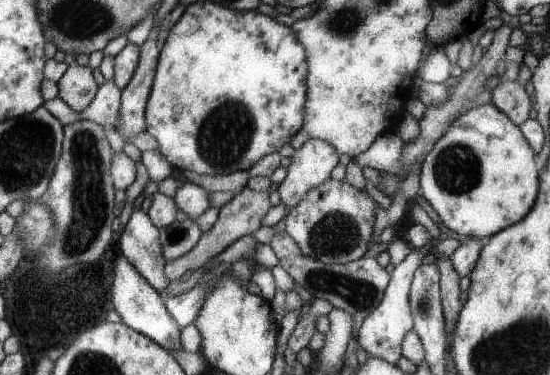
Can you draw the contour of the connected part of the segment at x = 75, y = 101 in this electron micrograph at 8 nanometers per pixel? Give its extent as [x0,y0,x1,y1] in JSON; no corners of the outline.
[57,64,99,111]

